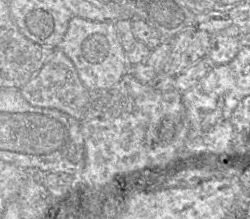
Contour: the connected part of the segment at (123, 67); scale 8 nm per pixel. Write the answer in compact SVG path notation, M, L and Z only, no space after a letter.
M74 17L69 21L68 29L58 49L72 61L81 82L91 92L115 86L130 72L131 66L117 37L114 22L93 22Z

